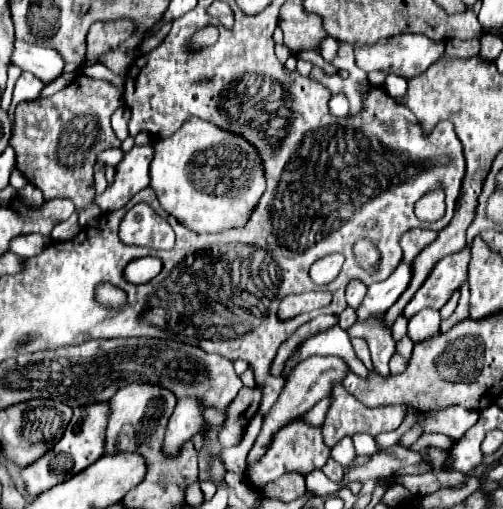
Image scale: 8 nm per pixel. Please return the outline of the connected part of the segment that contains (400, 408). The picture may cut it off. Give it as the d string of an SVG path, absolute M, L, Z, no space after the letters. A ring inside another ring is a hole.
M340 383L332 385L330 399L332 401L330 401L324 425L322 425L322 437L324 437L324 443L328 447L334 447L346 435L354 435L354 429L356 429L356 433L378 435L378 433L384 433L384 431L396 431L406 419L406 405L388 405L388 407L370 409L370 407L360 405L360 401L356 401L356 397L346 393Z

